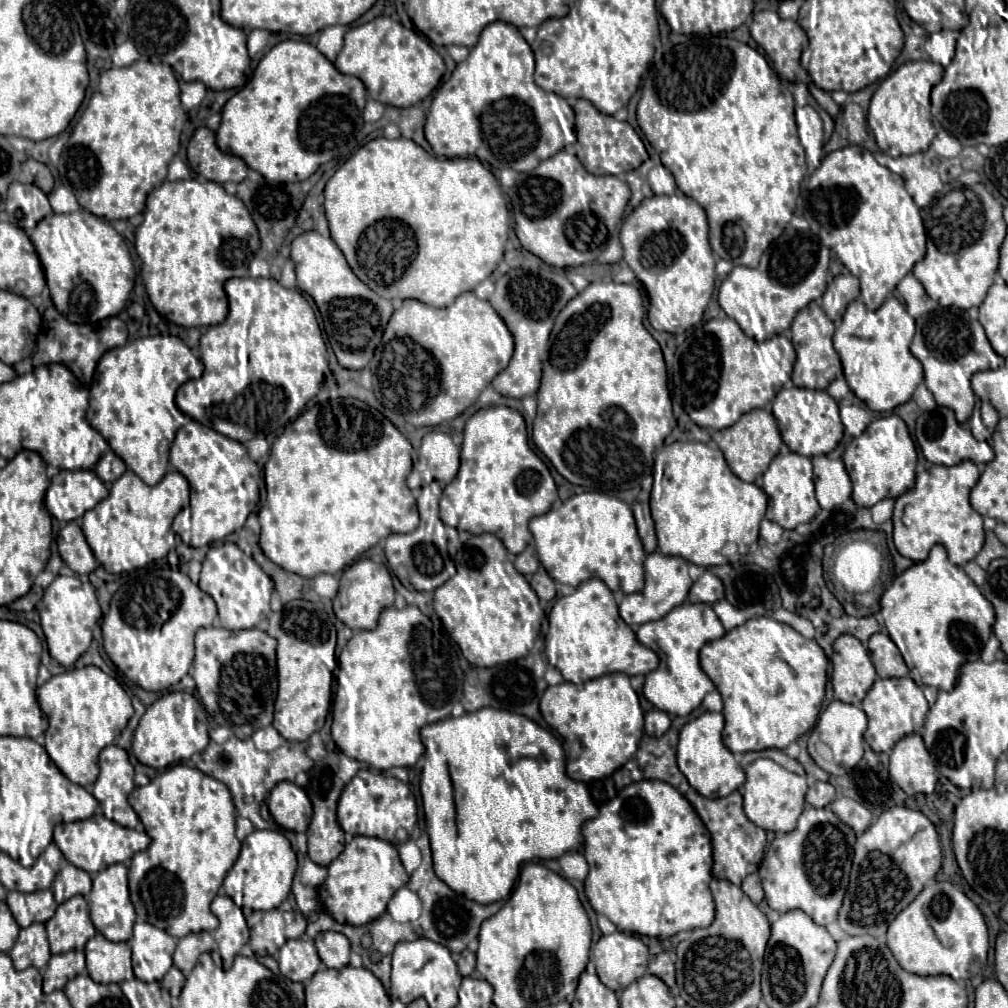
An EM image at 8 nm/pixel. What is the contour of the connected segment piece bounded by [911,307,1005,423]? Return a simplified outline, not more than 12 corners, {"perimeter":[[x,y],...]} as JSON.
{"perimeter":[[957,307],[917,319],[911,353],[935,401],[971,417],[973,373],[1005,358]]}

